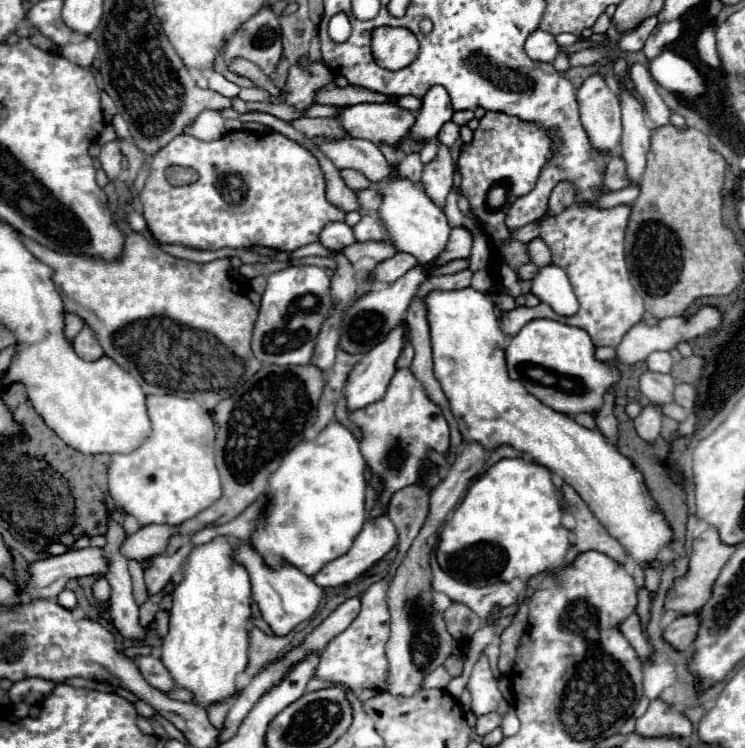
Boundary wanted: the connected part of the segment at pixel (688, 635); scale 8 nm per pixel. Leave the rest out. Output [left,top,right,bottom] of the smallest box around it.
[661,615,697,653]

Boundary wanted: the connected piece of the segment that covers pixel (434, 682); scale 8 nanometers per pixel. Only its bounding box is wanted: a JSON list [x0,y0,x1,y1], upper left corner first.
[421,667,451,689]

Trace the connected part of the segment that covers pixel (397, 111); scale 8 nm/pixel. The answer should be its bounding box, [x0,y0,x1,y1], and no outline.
[337,103,415,147]

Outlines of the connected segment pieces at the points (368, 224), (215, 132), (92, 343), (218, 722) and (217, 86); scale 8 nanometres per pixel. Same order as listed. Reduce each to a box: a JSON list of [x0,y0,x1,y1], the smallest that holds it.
[[353,217,385,241],[185,111,225,141],[73,327,103,361],[207,701,229,729],[207,71,241,99]]

